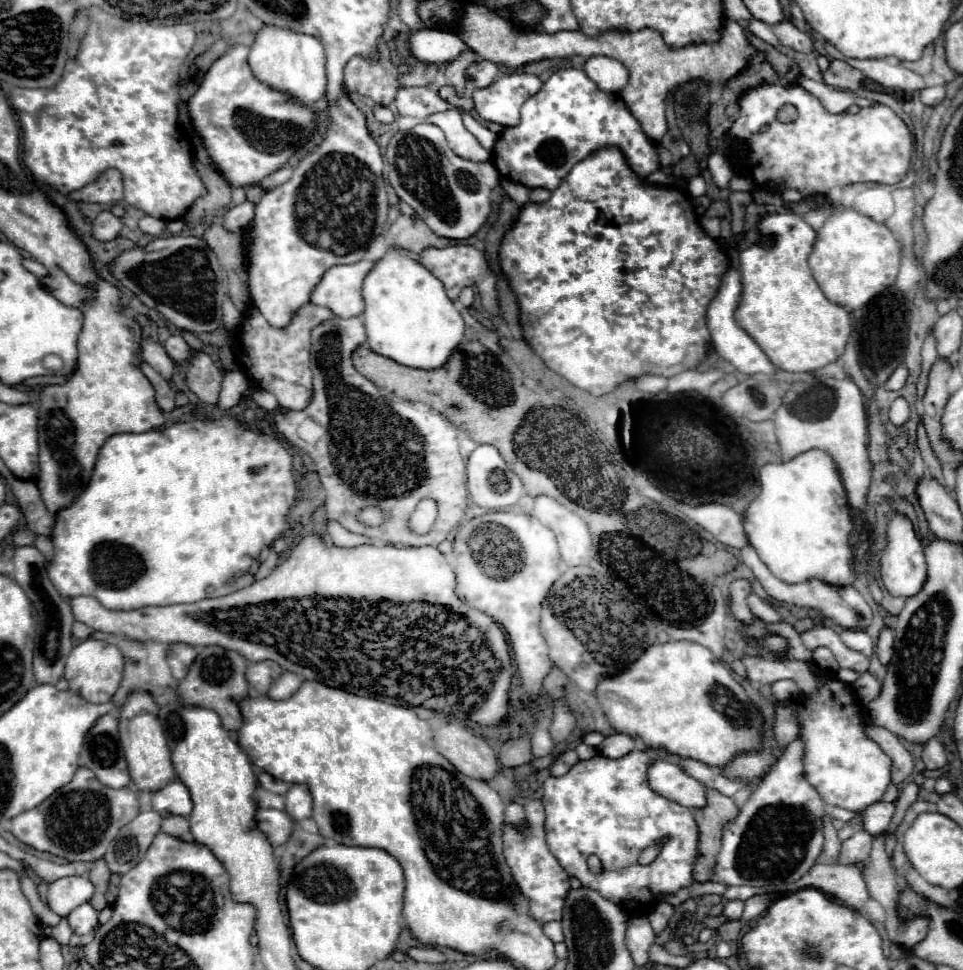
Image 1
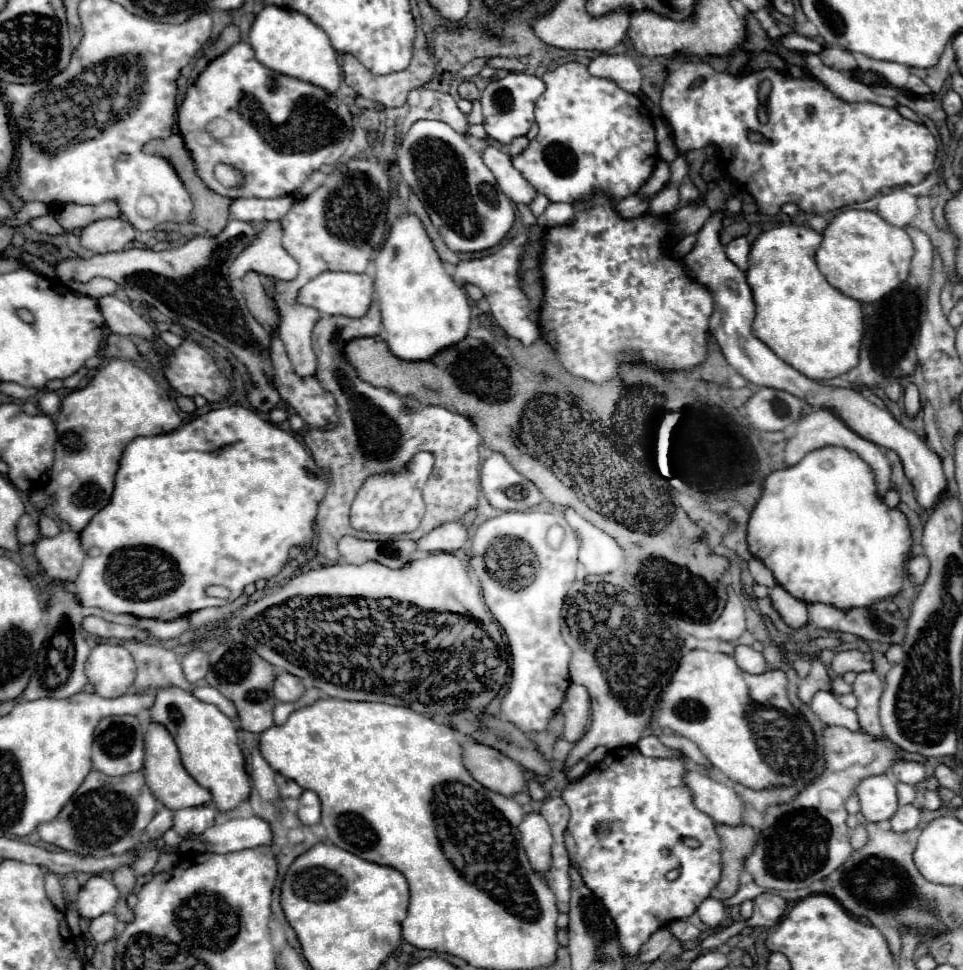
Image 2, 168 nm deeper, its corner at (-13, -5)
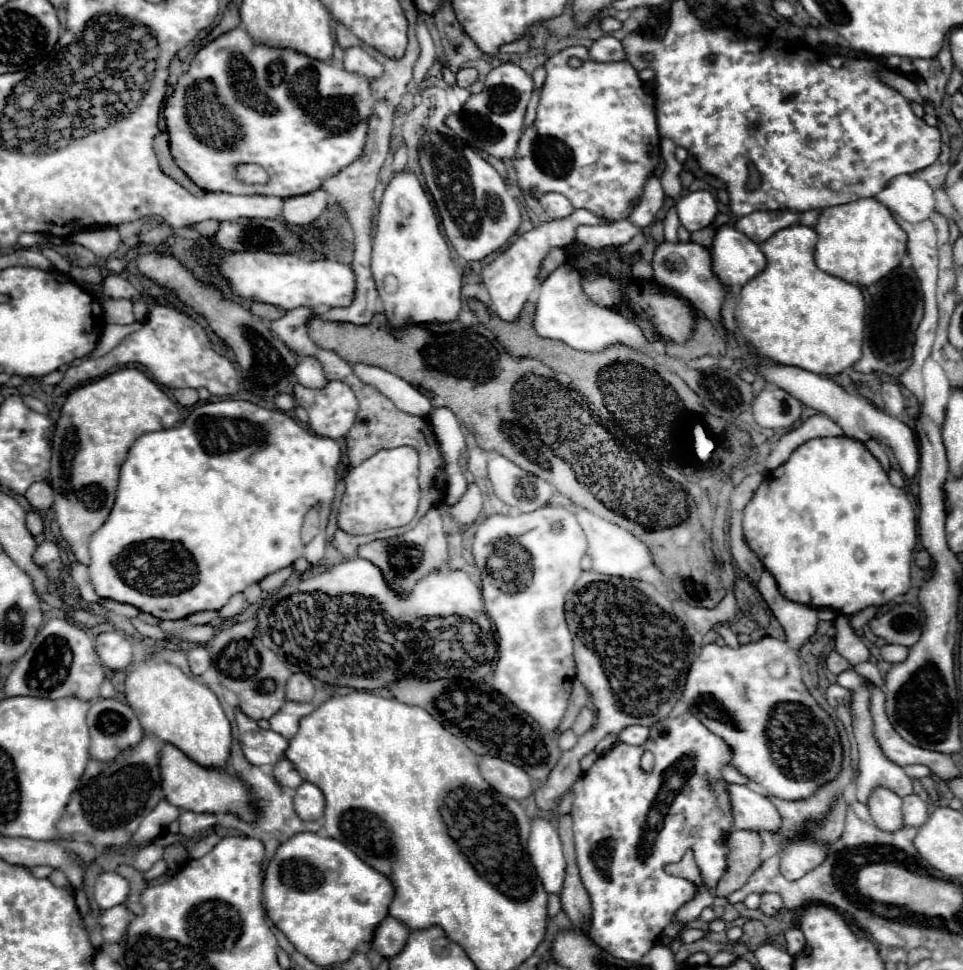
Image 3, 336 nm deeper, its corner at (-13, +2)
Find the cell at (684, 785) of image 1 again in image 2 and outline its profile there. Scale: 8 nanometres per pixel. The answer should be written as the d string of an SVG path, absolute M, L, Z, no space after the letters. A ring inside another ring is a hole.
M694 770L686 772L684 780L686 780L686 786L690 788L694 806L704 814L708 814L714 822L728 824L728 826L736 826L744 822L744 816L742 816L744 802L732 788Z

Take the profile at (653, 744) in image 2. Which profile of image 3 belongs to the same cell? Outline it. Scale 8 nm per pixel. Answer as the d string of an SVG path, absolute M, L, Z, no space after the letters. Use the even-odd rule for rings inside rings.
M630 725L630 727L622 729L618 739L628 745L642 745L648 739L648 733L650 733L650 729L644 725Z

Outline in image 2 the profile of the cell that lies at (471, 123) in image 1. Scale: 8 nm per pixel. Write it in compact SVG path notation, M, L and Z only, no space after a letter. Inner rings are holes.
M568 62L542 76L546 92L536 102L538 134L524 152L520 152L512 164L514 168L550 202L574 202L584 194L600 188L606 190L612 200L622 200L638 192L652 176L658 162L658 148L654 140L652 118L642 108L638 96L624 92L614 82L596 78L580 62Z

